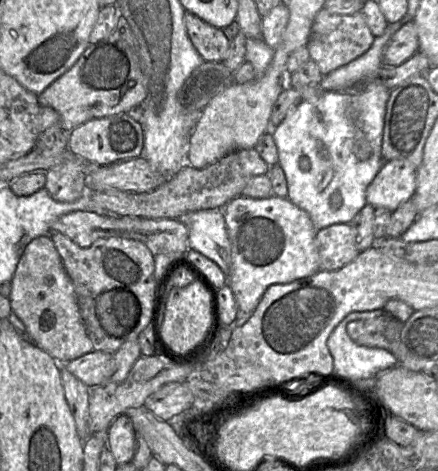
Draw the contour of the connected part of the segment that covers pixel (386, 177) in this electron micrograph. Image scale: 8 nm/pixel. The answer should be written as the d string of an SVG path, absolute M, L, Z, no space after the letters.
M404 159L385 161L366 190L367 204L394 212L416 190L417 169Z

